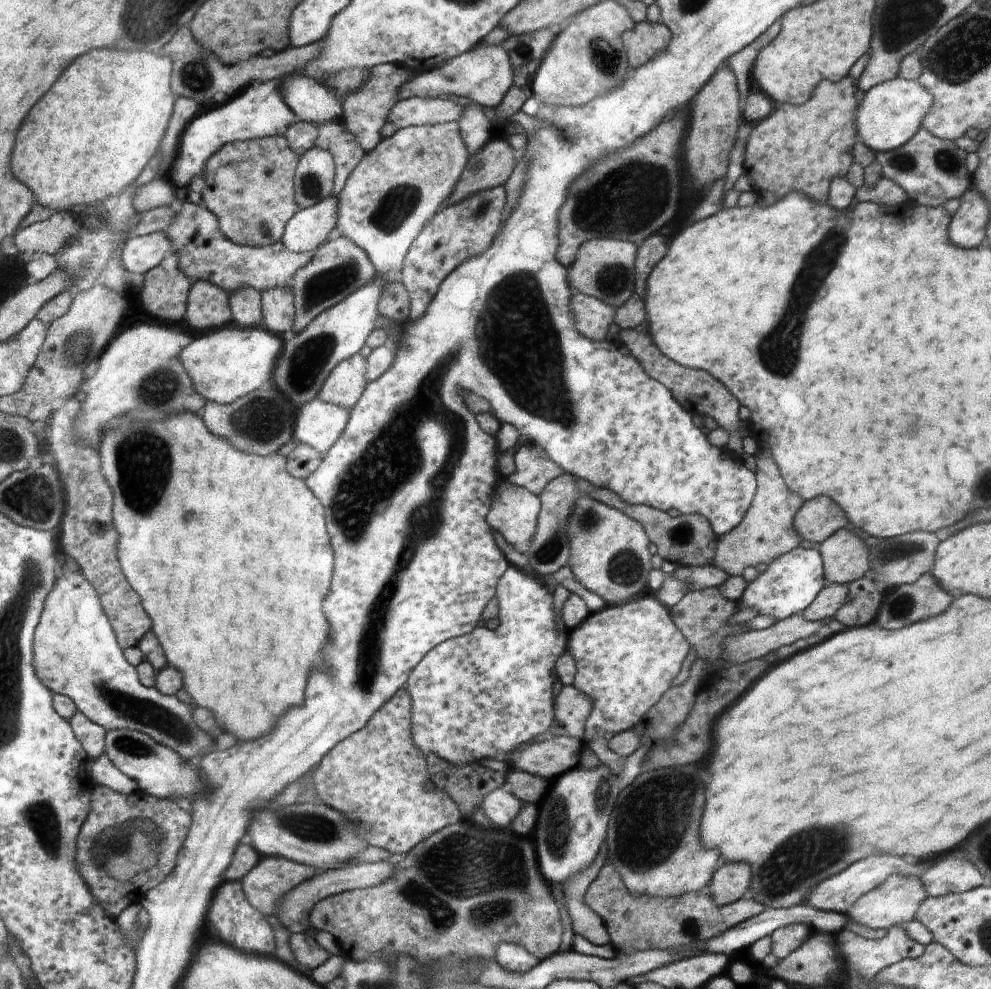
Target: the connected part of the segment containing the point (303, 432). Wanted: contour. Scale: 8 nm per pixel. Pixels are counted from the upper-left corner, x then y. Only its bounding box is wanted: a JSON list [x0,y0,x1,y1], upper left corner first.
[295,398,350,455]

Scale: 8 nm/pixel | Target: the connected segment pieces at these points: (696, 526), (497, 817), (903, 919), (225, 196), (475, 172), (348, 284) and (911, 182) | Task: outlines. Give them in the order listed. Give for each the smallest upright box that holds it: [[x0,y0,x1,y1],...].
[[623,504,716,567],[482,788,523,828],[846,875,928,930],[202,135,301,248],[445,137,514,205],[289,234,376,335],[875,126,972,207]]

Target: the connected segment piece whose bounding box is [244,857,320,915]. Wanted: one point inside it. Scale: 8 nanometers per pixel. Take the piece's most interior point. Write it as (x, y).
(274, 876)

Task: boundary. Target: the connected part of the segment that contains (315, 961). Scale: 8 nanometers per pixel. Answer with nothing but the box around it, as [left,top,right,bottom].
[289,933,331,972]

